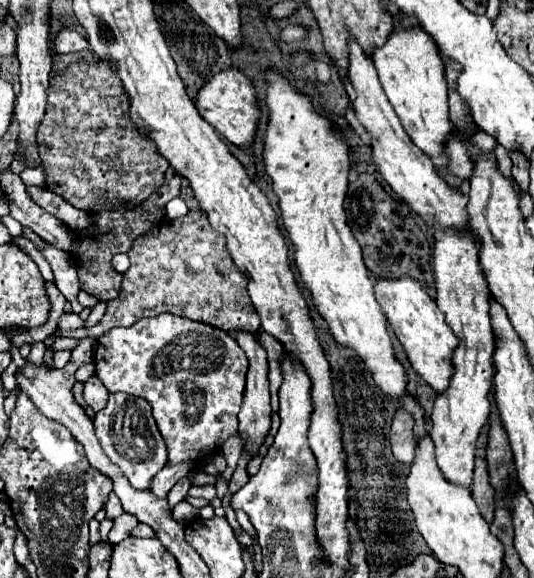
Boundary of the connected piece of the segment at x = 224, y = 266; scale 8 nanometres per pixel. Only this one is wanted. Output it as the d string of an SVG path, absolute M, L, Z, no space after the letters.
M193 208L177 220L163 220L155 224L147 234L135 238L127 256L131 260L131 268L123 274L123 288L117 300L107 302L103 320L91 330L59 330L57 338L97 338L97 334L107 332L109 328L131 326L141 318L153 318L163 312L189 320L203 320L205 324L225 332L235 332L237 328L257 332L261 328L259 316L255 314L247 294L247 276L229 258L225 236L211 230L205 210Z

